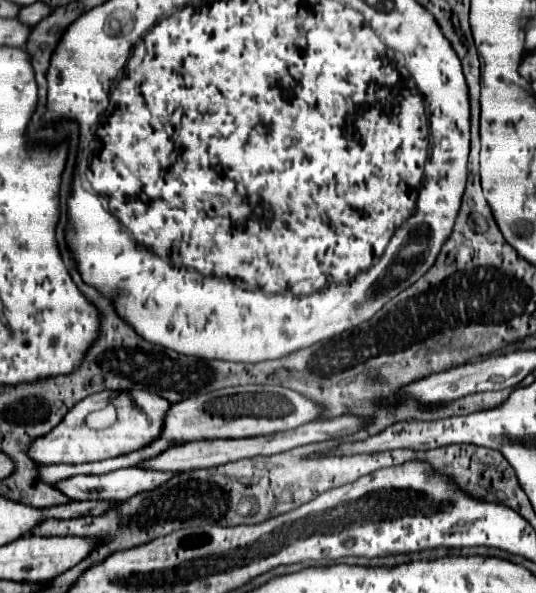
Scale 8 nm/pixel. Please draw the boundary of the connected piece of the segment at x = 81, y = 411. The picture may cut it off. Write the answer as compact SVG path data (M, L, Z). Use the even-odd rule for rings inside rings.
M105 390L99 394L91 394L85 400L81 400L79 404L75 404L75 410L71 410L71 414L67 414L63 418L63 422L59 426L55 426L55 430L45 434L43 438L35 438L35 442L31 442L27 454L37 464L83 464L83 462L105 460L105 458L113 458L113 456L121 456L121 454L139 450L139 446L145 446L159 436L161 426L163 426L163 416L169 406L171 404L167 400L163 400L151 392L145 392L145 406L137 406L131 400L129 392L119 392L119 394L111 396L111 392ZM109 402L113 402L117 406L117 422L105 430L87 428L85 416L93 410L101 410Z

